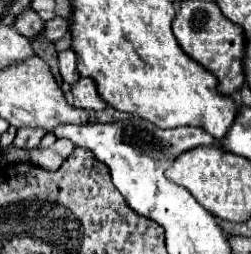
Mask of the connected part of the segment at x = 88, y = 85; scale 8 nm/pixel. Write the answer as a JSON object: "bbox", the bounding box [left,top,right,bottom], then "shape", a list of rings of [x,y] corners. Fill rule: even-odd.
{"bbox":[72,78,106,112],"shape":[[[80,78],[72,86],[72,94],[74,94],[74,106],[76,108],[84,108],[84,110],[92,110],[92,112],[106,108],[106,102],[98,96],[96,84],[90,78]]]}

